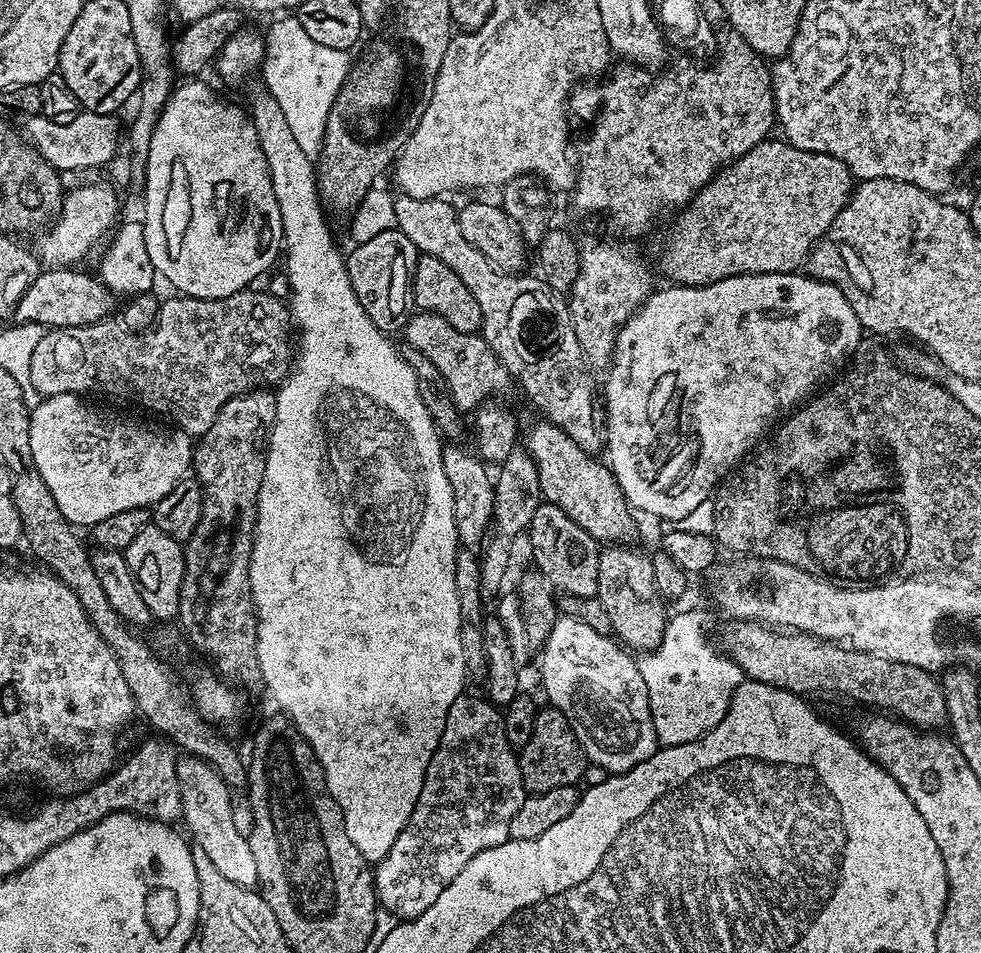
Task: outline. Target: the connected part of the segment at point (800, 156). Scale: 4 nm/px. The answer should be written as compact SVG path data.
M780 138L763 140L754 150L721 168L712 181L697 192L691 204L675 217L672 237L660 256L660 268L672 279L669 281L673 285L685 288L701 288L731 276L800 272L816 243L848 205L853 187L854 177L846 162L838 162L838 158L830 154L798 150Z

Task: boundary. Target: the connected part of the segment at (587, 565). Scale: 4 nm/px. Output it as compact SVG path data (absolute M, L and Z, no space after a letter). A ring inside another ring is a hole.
M541 502L534 511L533 520L529 522L526 531L527 538L532 543L532 556L536 559L534 568L550 578L550 583L557 593L565 596L577 596L578 598L596 596L598 590L598 558L602 548L593 536L586 534L586 530L582 530L582 526L578 526L578 522L574 522L574 518L570 518L570 514L562 514L562 510L558 510L558 506Z

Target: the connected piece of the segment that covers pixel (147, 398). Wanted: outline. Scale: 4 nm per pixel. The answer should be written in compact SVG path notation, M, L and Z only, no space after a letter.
M245 290L243 292L235 292L226 298L218 298L217 300L203 300L202 298L194 298L193 296L185 296L183 294L172 294L172 297L166 299L160 305L160 313L156 315L156 320L152 323L151 328L147 328L145 332L132 332L119 319L109 318L99 320L96 324L87 324L86 326L78 326L77 328L54 328L43 333L38 346L34 348L34 354L30 359L30 384L34 391L41 398L46 396L57 396L58 394L85 394L84 392L101 392L104 396L113 396L116 400L129 400L132 404L137 404L140 408L145 408L148 412L157 412L160 416L169 416L171 423L179 428L182 432L187 432L189 436L198 438L206 430L210 430L210 426L214 422L214 418L218 418L218 410L222 410L222 406L228 400L228 392L236 390L240 384L244 384L244 376L248 370L248 364L262 364L268 360L276 362L276 368L279 372L285 371L286 365L290 360L290 336L288 340L288 328L290 332L290 308L283 300L279 300L276 296L272 296L266 290L260 292L252 292L256 290Z

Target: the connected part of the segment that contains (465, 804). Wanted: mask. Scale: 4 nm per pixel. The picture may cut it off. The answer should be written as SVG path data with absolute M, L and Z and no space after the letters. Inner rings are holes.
M471 694L459 696L454 702L454 706L450 706L450 710L446 714L446 726L442 730L442 738L438 742L438 750L434 750L434 758L430 758L430 762L426 766L426 774L422 782L422 794L418 794L418 802L406 822L402 834L398 834L398 842L394 842L394 846L390 846L390 854L386 854L386 858L382 858L375 865L374 883L379 907L392 912L401 921L412 920L415 916L421 916L423 912L430 910L430 906L434 906L438 894L442 894L442 890L446 890L446 886L450 886L450 882L454 882L454 878L458 878L458 874L462 874L462 866L466 866L466 862L470 862L470 858L474 858L474 854L482 854L482 850L490 850L494 846L505 844L509 840L511 819L518 813L525 797L526 789L522 782L522 774L520 773L518 752L517 749L510 746L510 742L506 742L504 718L498 711L497 705L484 698L479 700L478 697L471 696ZM444 746L452 750L448 756L452 756L452 762L450 762L452 768L450 770L454 770L454 772L450 772L450 776L454 780L450 780L448 786L444 786Z

